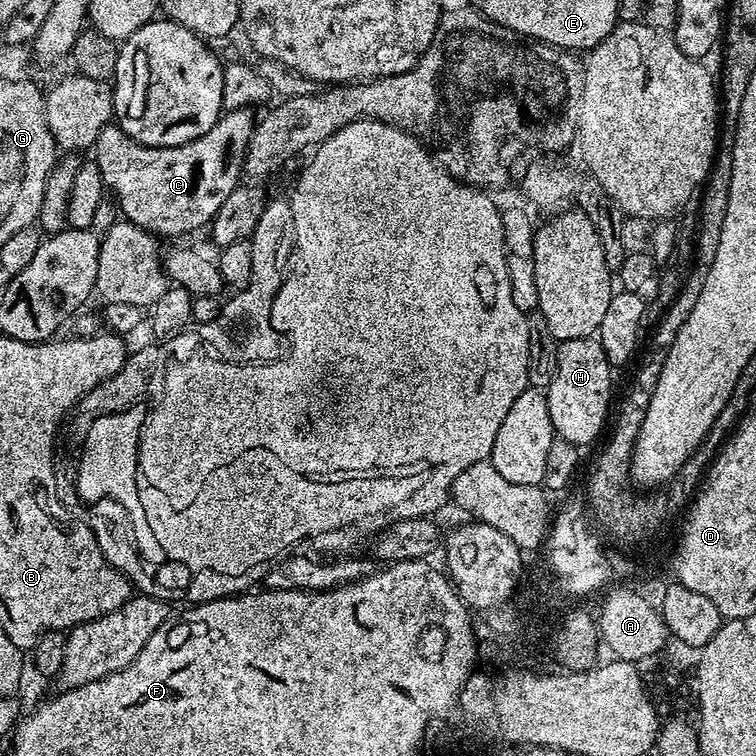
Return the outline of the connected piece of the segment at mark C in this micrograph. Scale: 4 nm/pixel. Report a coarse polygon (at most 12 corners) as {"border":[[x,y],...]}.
{"border":[[254,116],[147,148],[111,122],[94,162],[157,238],[211,225],[241,187]]}

